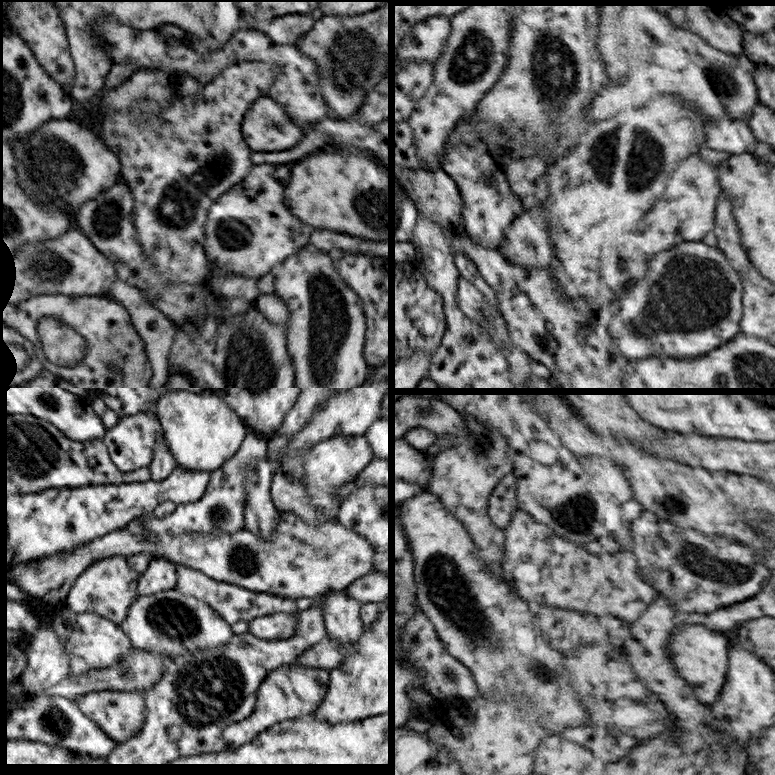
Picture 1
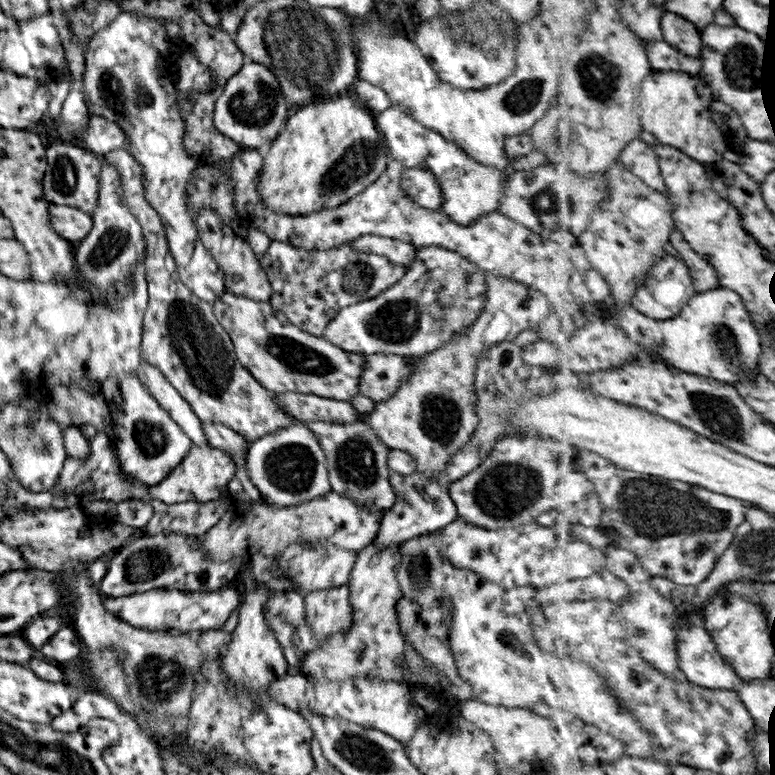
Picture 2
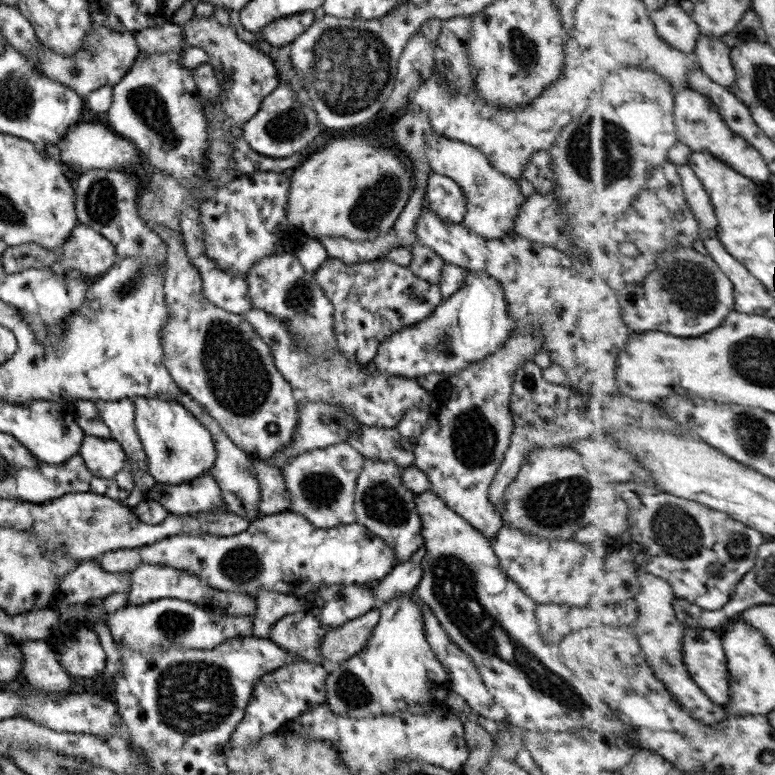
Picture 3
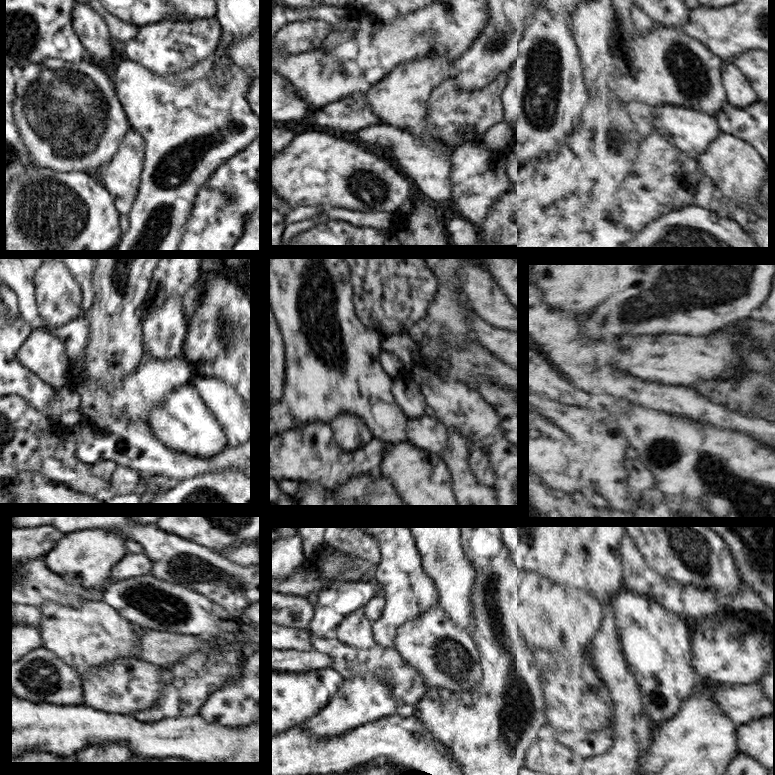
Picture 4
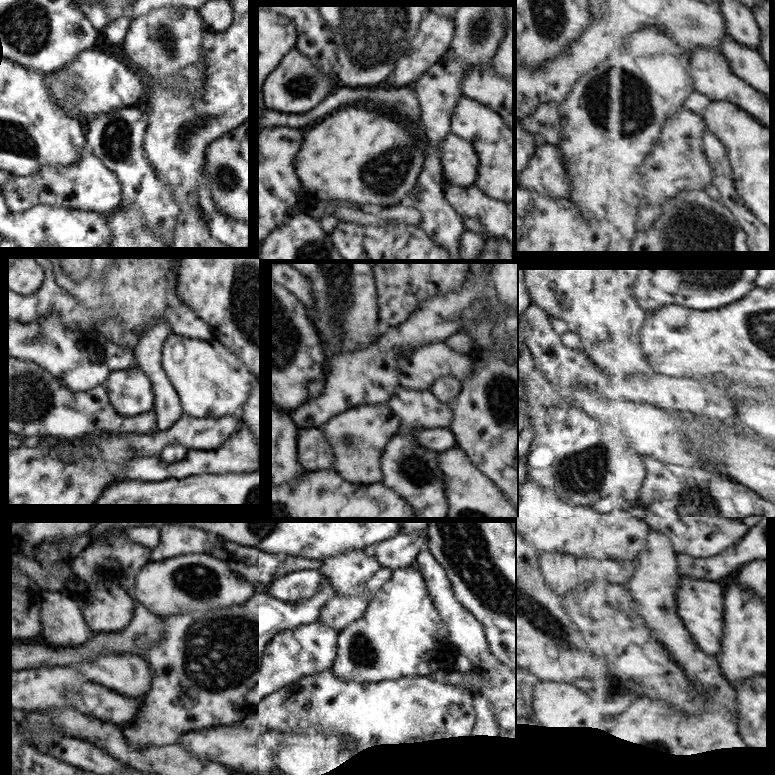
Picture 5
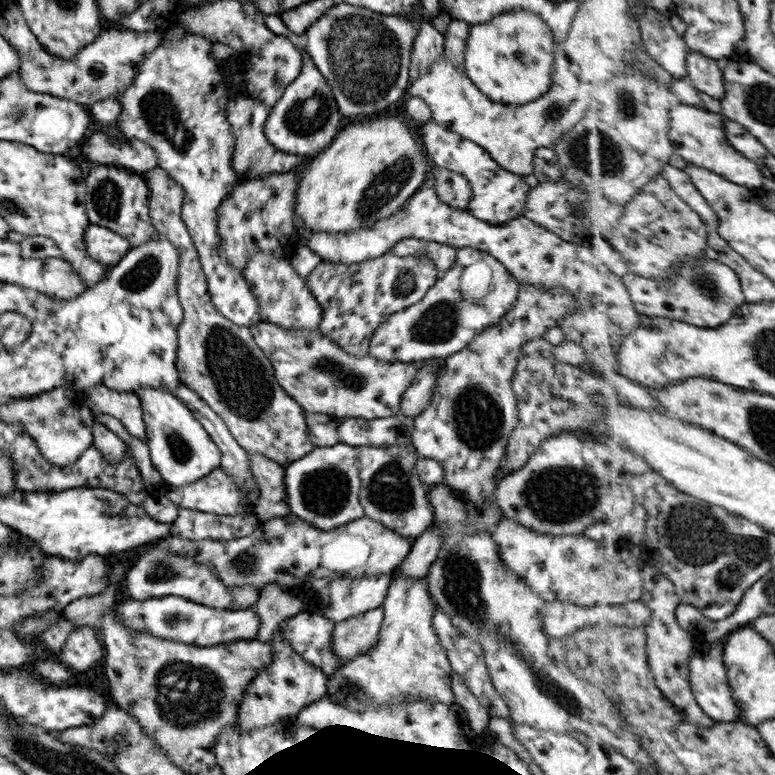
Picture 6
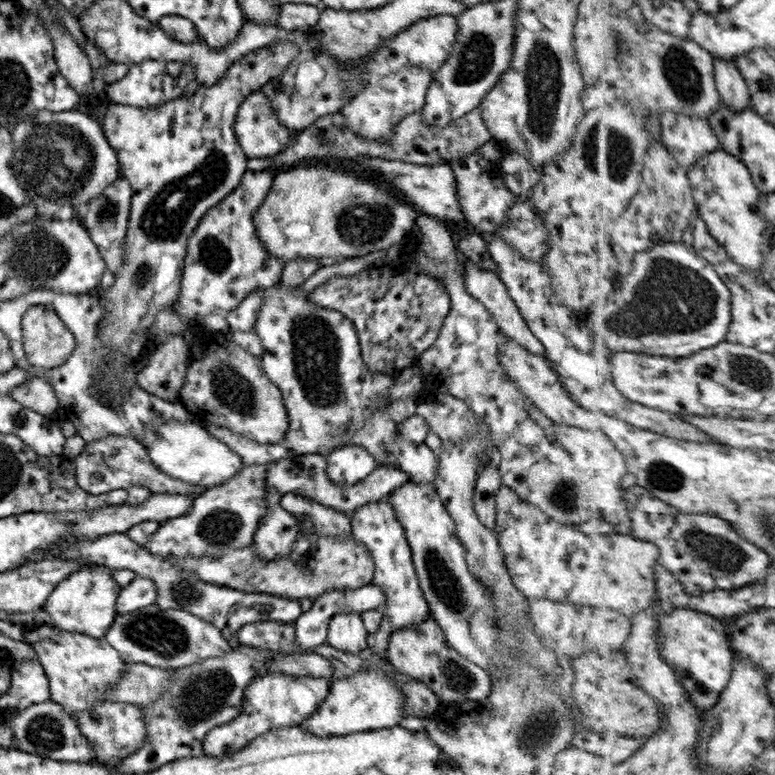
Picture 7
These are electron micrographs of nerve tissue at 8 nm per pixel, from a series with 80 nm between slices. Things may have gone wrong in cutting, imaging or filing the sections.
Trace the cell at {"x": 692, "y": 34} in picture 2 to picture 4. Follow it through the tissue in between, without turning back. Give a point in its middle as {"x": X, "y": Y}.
{"x": 742, "y": 93}

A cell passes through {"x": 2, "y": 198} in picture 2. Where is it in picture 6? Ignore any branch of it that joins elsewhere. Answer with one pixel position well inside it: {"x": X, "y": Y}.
{"x": 39, "y": 193}

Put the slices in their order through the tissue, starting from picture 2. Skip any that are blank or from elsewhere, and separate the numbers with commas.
2, 6, 3, 5, 1, 7, 4

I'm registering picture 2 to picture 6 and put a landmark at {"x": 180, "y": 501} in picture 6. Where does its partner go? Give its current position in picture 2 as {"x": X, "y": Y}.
{"x": 155, "y": 500}

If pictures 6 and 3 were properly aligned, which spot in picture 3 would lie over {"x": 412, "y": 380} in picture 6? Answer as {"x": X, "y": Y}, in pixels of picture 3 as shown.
{"x": 414, "y": 392}

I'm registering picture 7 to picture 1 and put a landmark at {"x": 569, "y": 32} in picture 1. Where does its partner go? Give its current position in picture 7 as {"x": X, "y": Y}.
{"x": 551, "y": 30}

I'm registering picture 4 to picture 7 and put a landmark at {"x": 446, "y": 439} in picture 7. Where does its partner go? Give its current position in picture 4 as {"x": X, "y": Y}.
{"x": 440, "y": 407}

